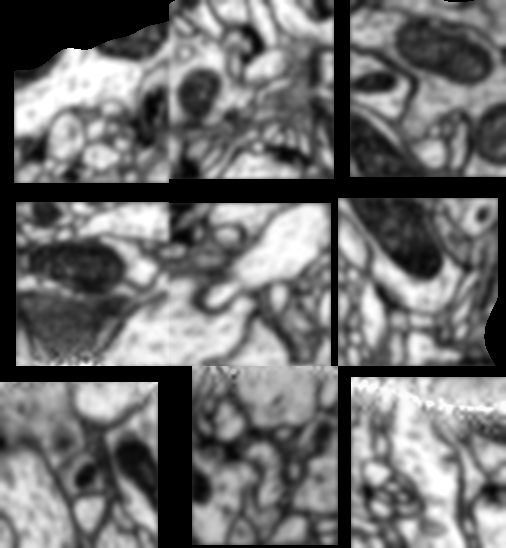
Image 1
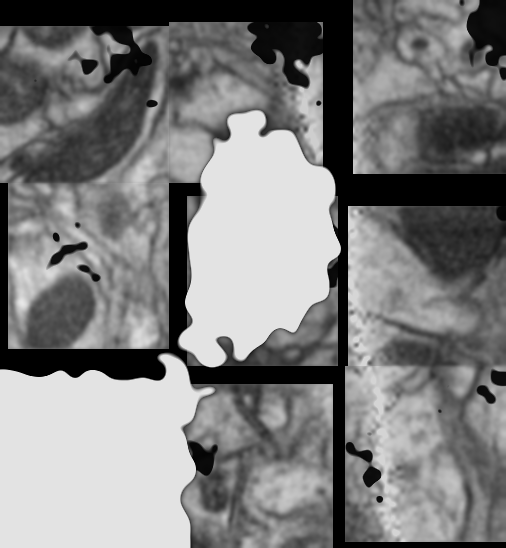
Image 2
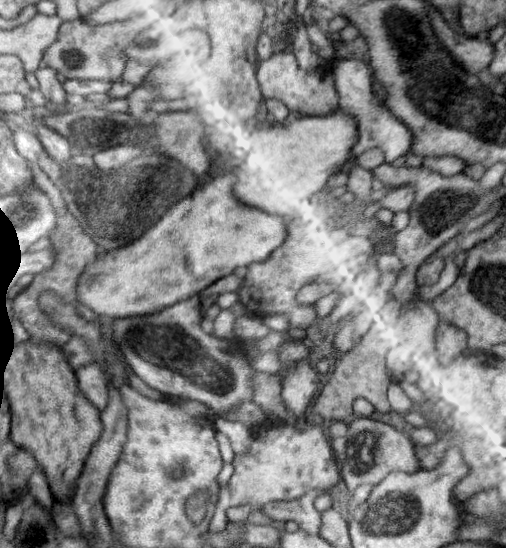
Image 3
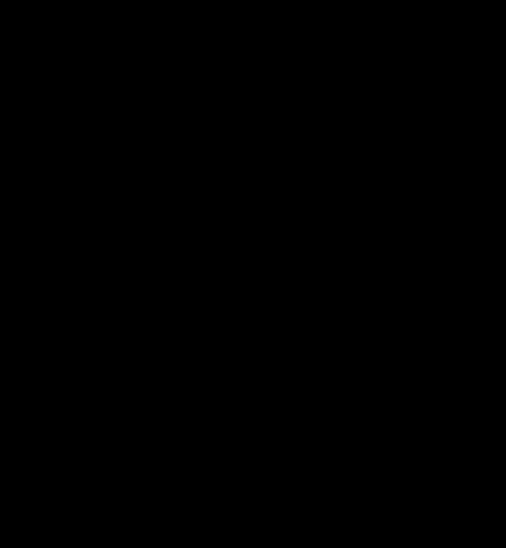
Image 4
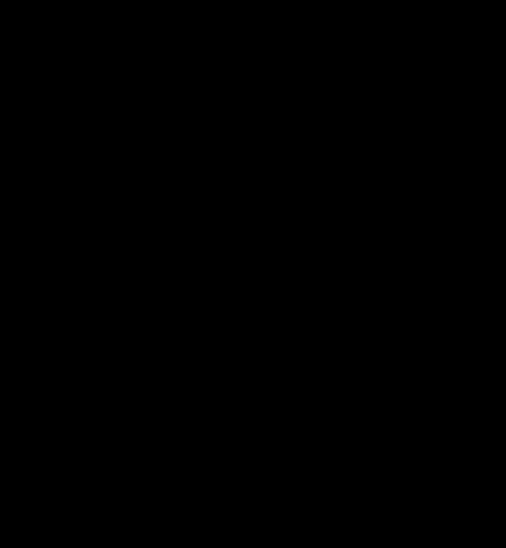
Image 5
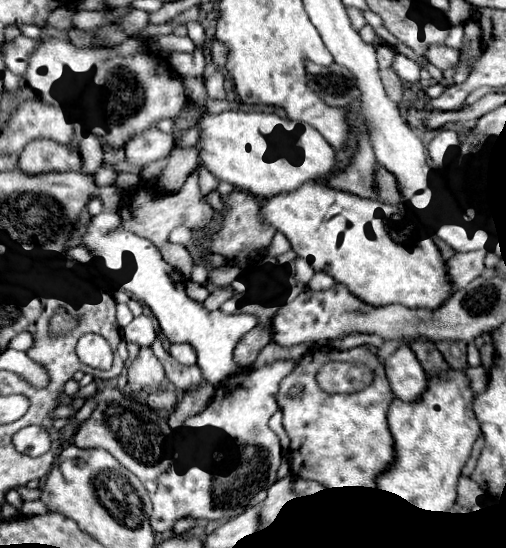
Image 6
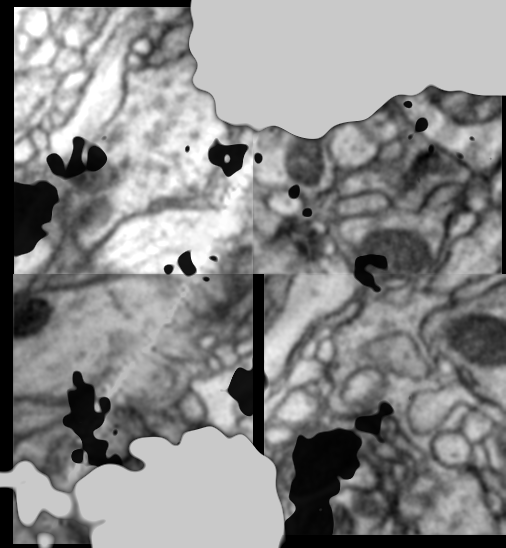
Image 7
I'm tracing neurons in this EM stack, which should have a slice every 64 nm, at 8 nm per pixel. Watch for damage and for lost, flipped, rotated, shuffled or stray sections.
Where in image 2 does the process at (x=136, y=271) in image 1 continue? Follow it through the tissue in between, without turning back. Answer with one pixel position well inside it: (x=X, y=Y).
(x=398, y=140)

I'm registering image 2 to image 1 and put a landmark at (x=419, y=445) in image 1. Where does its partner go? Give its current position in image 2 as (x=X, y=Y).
(x=138, y=324)

